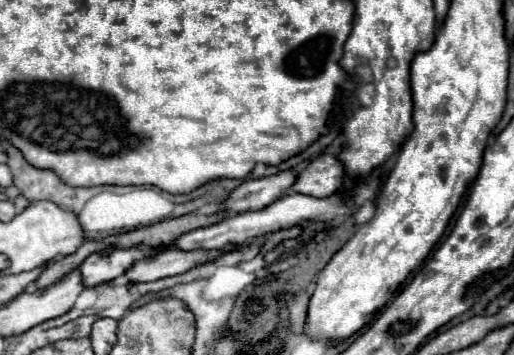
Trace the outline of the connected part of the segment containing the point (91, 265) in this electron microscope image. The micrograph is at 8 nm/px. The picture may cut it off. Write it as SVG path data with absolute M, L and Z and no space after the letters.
M133 247L133 249L113 249L111 253L93 253L83 261L79 267L83 273L85 287L93 287L99 283L105 283L109 279L115 279L123 275L125 269L131 267L133 261L145 259L155 255L155 249L151 247Z

